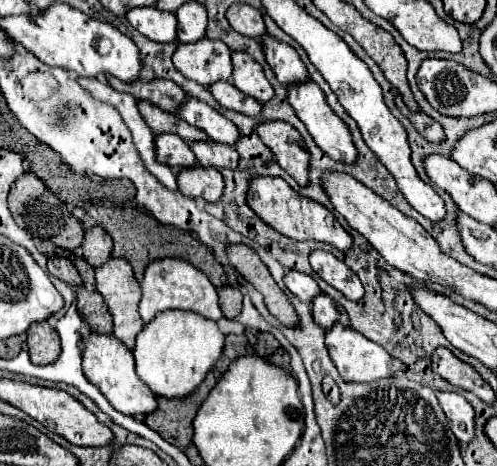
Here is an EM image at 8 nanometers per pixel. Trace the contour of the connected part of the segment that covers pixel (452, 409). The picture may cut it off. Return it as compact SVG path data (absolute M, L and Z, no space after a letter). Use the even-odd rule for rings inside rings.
M438 391L438 401L440 401L440 407L446 413L446 419L450 423L452 433L456 435L456 439L462 445L470 443L476 437L472 405L462 395L448 393L448 391Z

